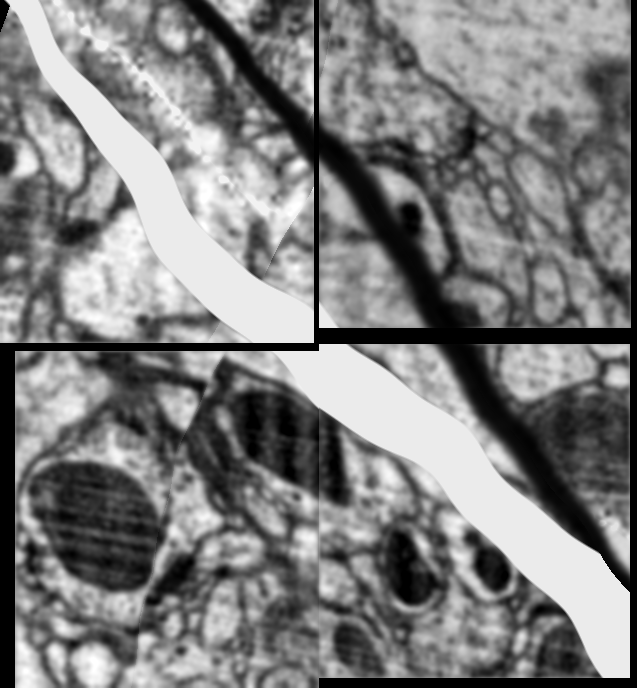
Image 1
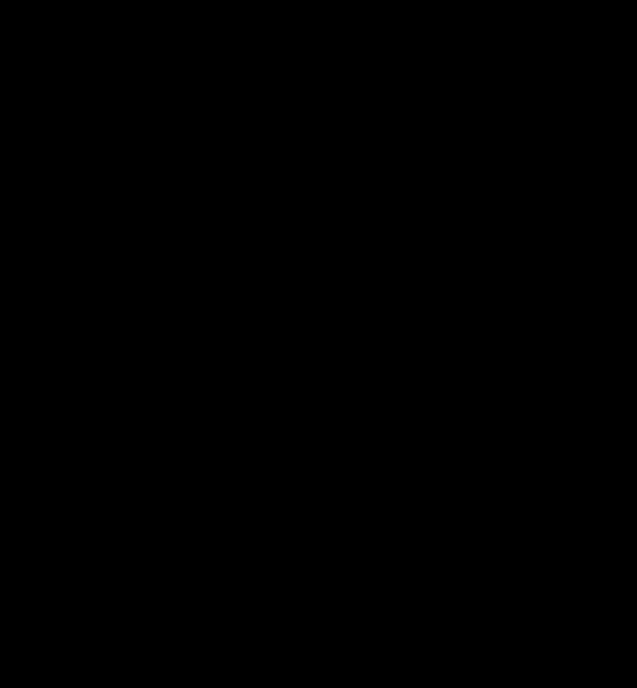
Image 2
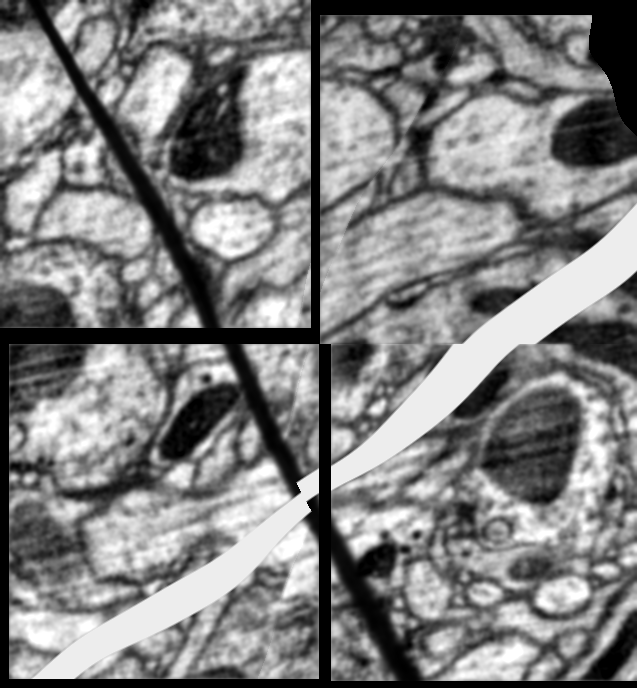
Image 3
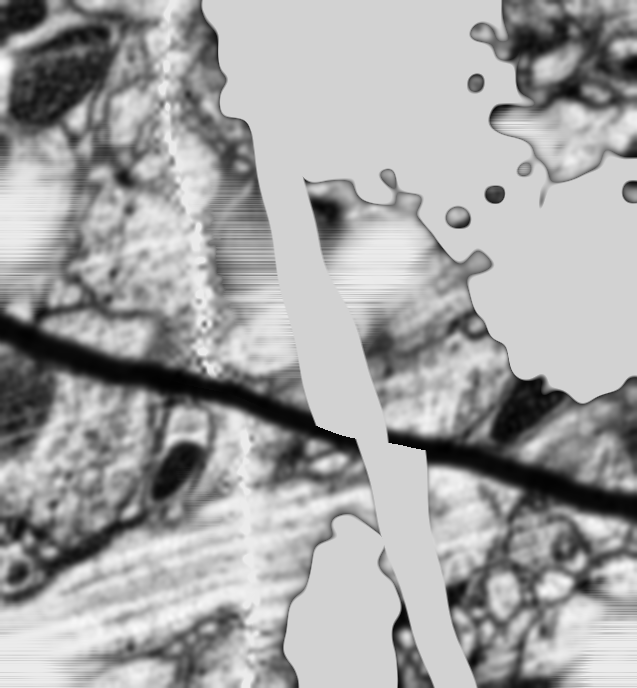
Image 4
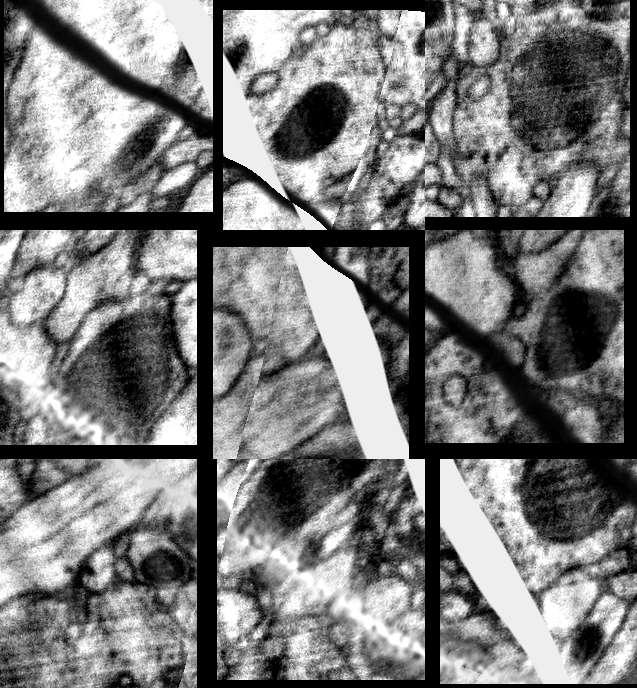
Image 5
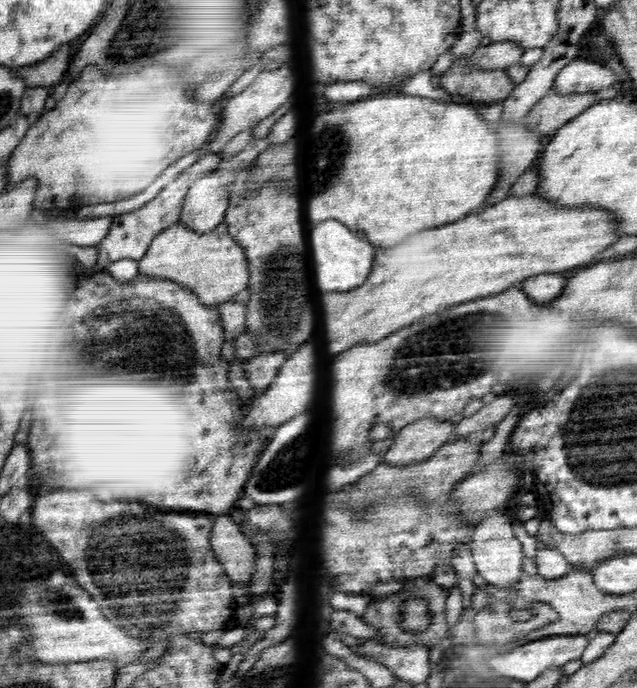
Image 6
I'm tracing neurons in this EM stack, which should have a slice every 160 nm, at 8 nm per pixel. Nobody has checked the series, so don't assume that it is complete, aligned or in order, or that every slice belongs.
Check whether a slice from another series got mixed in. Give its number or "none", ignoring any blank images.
none

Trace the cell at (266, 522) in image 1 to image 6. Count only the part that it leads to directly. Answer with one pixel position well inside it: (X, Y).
(491, 413)

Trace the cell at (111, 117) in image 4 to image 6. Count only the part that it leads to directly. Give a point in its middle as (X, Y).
(262, 97)

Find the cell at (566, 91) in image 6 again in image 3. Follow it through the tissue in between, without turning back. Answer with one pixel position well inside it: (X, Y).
(481, 64)

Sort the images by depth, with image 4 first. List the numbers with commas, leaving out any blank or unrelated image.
4, 3, 6, 1, 5

